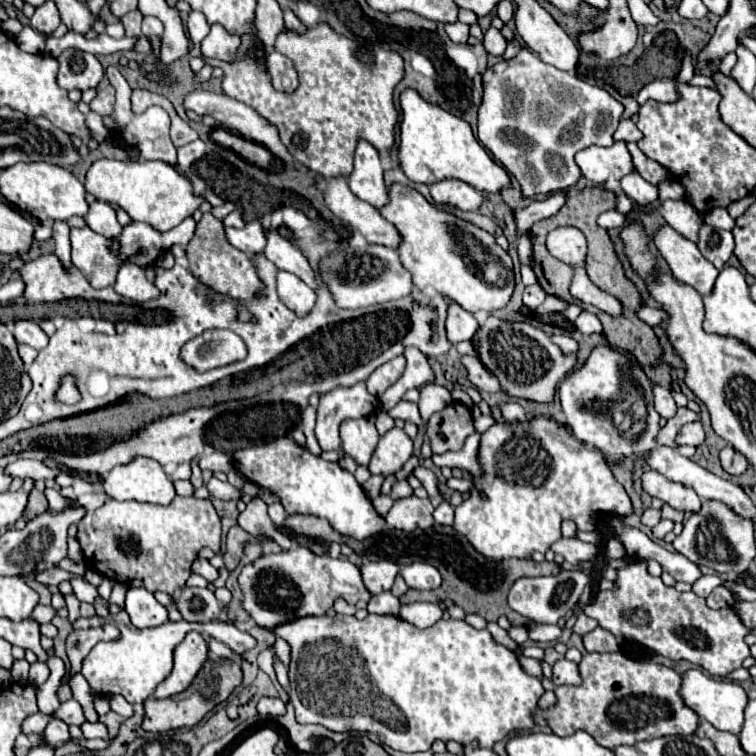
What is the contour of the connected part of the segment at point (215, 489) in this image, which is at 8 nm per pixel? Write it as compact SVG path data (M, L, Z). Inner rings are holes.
M215 476L207 482L207 488L209 488L209 492L211 492L215 498L221 498L221 500L239 500L241 494L243 494L243 492L235 490L229 482L221 482L221 480L217 480Z

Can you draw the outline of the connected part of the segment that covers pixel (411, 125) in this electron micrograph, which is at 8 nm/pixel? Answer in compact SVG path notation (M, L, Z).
M407 88L401 94L401 142L399 142L399 162L401 170L409 180L431 186L441 178L457 178L475 190L483 192L501 192L511 186L511 180L503 166L499 166L491 154L477 142L471 126L445 112L437 104L425 102L415 90Z

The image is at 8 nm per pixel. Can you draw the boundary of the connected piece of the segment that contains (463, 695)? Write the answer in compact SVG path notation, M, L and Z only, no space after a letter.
M337 614L337 618L321 616L321 618L297 618L297 622L283 622L281 626L275 626L271 630L275 636L283 638L291 646L291 662L289 662L289 688L287 694L291 698L291 704L295 708L295 718L297 722L305 724L321 724L333 732L371 732L377 734L381 744L391 746L393 750L403 750L403 752L419 752L419 750L429 750L433 740L455 740L463 746L469 746L471 742L477 742L481 748L493 748L495 742L503 740L509 732L515 730L531 730L535 726L535 712L537 712L537 702L543 696L543 686L537 678L529 676L523 672L519 666L517 654L507 650L505 646L493 644L491 634L487 630L475 630L463 620L439 620L437 624L421 630L403 618L397 616L379 616L379 614L369 614L365 620L357 620L355 616L343 616Z

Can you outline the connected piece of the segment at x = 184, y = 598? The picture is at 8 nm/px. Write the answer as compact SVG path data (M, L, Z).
M181 588L173 594L173 606L187 622L221 620L221 602L209 588Z

